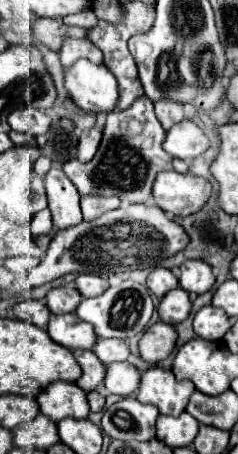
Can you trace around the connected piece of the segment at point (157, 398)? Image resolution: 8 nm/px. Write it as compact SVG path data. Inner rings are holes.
M152 366L142 374L136 398L144 404L154 404L160 414L176 416L184 412L192 392L194 384L190 380L176 380L170 370Z

